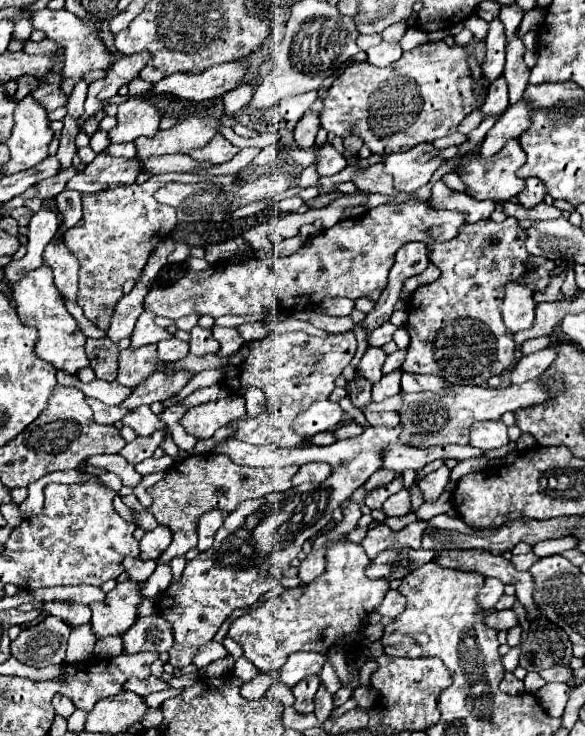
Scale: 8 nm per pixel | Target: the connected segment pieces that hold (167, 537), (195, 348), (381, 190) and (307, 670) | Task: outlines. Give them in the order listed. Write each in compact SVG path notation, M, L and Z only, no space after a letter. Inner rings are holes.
M157 526L151 532L145 532L141 538L141 560L157 560L161 552L171 544L171 532L167 526Z
M195 326L191 330L191 354L195 356L205 356L209 352L217 352L219 350L219 342L213 338L211 334L211 328L201 328L201 326Z
M383 162L369 166L353 182L361 192L375 192L375 194L385 194L385 196L397 196L399 194L399 190L393 184L391 174L383 172Z
M293 652L289 660L283 664L283 668L277 670L279 682L293 688L303 678L311 674L319 674L323 668L323 662L325 662L325 656L317 652Z

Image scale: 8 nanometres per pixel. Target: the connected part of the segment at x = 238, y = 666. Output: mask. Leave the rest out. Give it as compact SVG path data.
M239 658L237 662L235 662L235 672L233 672L239 680L253 680L255 676L259 676L261 674L261 670L255 666L255 664L251 664L249 660L245 660L245 658Z

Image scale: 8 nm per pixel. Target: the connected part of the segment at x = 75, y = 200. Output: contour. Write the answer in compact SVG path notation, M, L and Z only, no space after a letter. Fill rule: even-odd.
M63 190L63 192L55 198L55 202L57 202L57 208L59 208L63 220L65 220L63 226L59 228L57 236L55 236L55 238L61 238L65 230L73 228L73 226L82 219L81 194L79 194L77 190Z

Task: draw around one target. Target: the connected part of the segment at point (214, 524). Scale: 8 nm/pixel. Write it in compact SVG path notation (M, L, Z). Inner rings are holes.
M207 512L205 516L199 518L199 522L197 522L197 534L199 534L197 550L199 552L205 552L205 550L211 548L213 536L219 530L221 524L223 524L223 514L221 512Z

